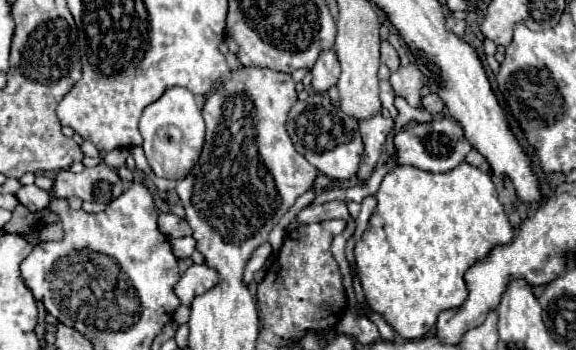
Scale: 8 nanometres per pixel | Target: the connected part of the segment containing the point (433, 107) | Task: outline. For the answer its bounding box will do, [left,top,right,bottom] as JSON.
[423,93,443,115]

